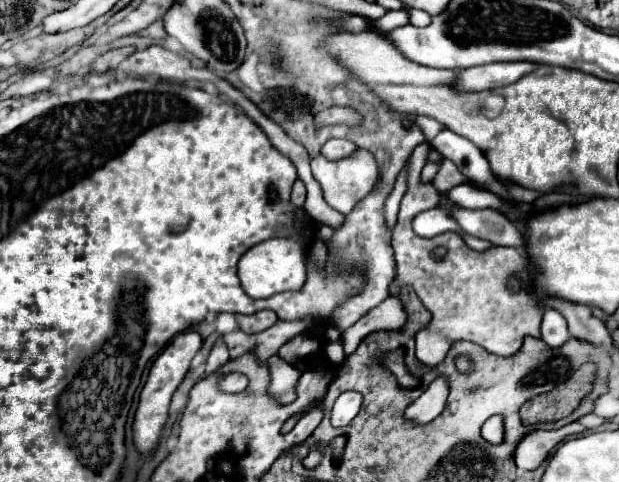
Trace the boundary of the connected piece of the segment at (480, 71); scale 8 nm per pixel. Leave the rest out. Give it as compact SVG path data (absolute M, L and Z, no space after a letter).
M496 62L486 66L476 66L458 72L458 86L462 90L490 90L514 84L522 76L534 72L538 64L534 62Z

